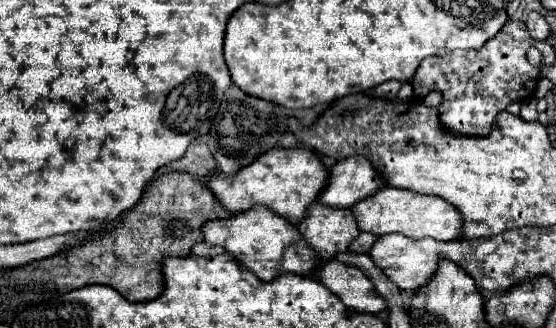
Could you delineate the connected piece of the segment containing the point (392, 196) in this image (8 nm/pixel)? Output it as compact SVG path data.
M388 186L374 192L374 196L356 202L350 210L354 214L358 230L376 236L396 232L414 240L434 238L434 240L448 242L460 236L460 226L462 226L462 216L458 214L458 210L446 200L442 200L440 196L422 196L422 194L412 194L408 190L398 190Z

